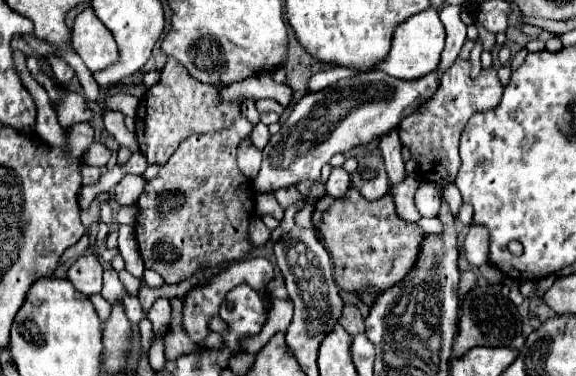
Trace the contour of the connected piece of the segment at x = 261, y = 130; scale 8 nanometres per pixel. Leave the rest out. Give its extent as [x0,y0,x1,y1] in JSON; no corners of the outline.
[249,124,269,148]

